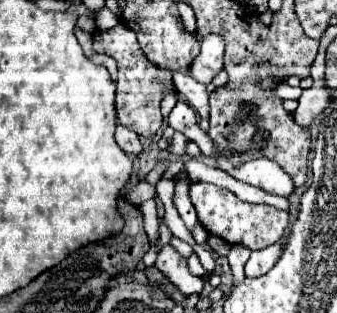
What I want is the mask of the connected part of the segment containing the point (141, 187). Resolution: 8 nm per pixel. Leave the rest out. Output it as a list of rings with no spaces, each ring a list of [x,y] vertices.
[[[141,181],[141,183],[137,183],[137,185],[133,187],[133,191],[127,191],[123,197],[125,197],[129,203],[133,203],[133,205],[141,205],[143,201],[153,199],[153,195],[155,195],[155,187],[149,185],[149,183],[145,183],[145,181]]]

